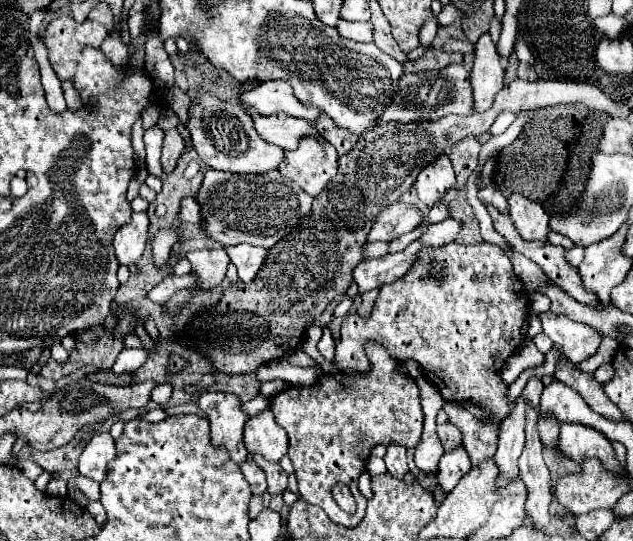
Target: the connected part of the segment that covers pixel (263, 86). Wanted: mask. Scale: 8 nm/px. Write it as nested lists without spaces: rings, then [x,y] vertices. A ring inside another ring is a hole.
[[[280,79],[260,83],[256,89],[242,93],[240,101],[256,107],[258,113],[262,113],[262,115],[272,115],[276,111],[284,111],[288,115],[302,117],[308,121],[316,121],[320,117],[320,109],[304,107],[304,103],[298,101],[296,95],[292,93],[292,87]]]

